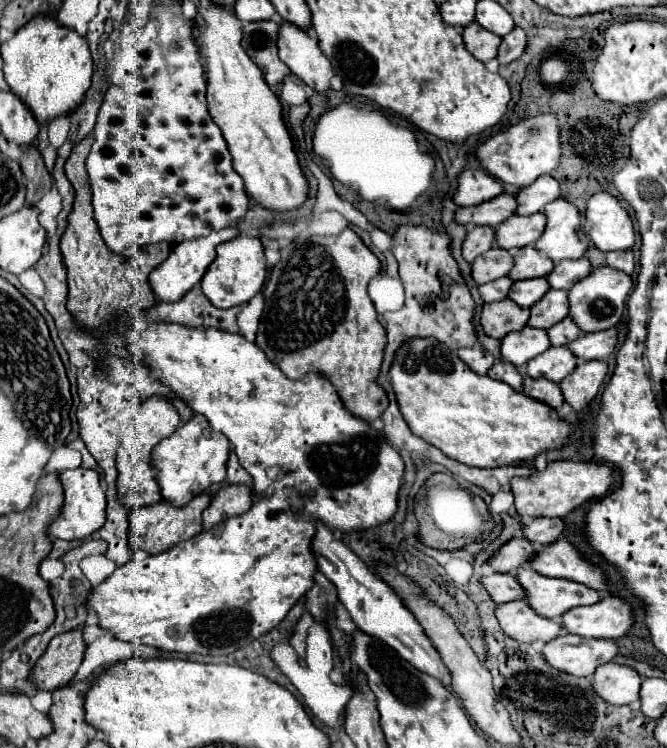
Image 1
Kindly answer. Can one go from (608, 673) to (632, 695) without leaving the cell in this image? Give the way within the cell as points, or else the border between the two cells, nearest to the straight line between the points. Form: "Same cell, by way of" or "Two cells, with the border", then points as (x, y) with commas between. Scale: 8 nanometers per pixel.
Same cell, by way of (624, 679)

